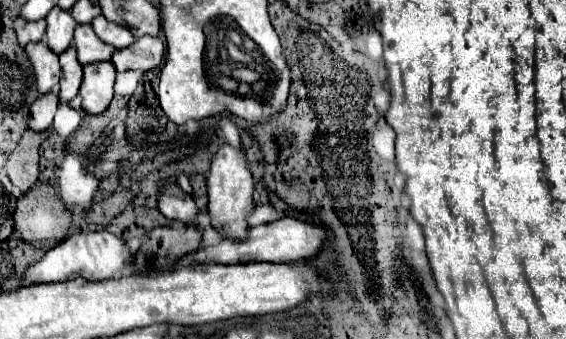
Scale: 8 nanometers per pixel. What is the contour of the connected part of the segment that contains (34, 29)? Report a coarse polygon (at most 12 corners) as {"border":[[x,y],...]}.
{"border":[[16,17],[16,35],[24,47],[30,41],[42,41],[46,21],[26,23]]}

